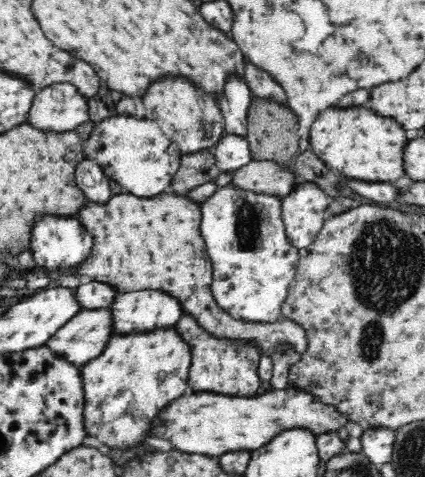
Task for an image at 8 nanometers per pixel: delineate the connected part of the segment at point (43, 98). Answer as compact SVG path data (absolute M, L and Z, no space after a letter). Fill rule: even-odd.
M57 83L34 95L26 123L42 134L64 134L88 120L87 98L67 83Z

